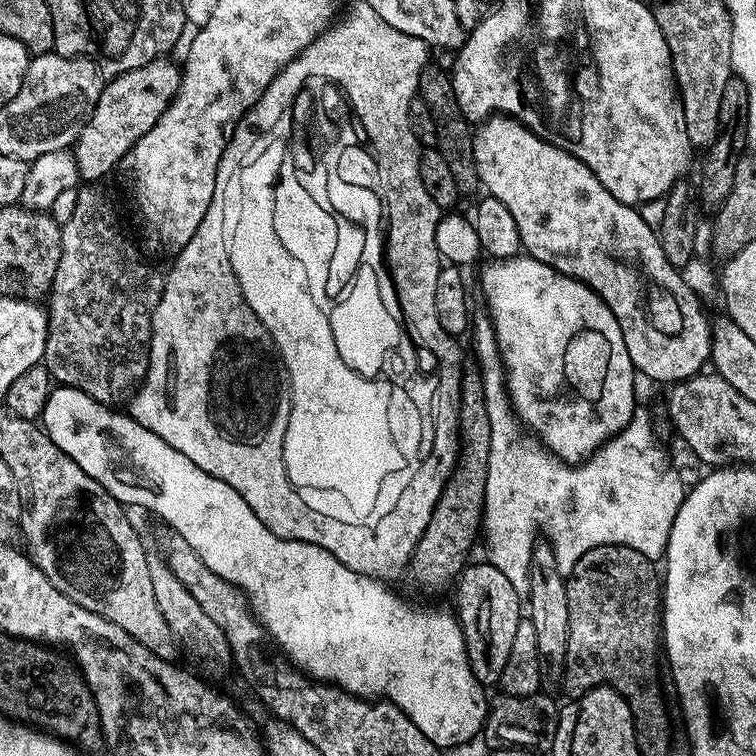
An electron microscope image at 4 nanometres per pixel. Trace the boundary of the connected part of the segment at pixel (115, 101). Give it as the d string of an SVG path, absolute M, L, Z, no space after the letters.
M161 58L146 62L146 66L138 66L129 72L123 72L120 76L113 76L104 85L104 93L98 98L98 106L94 110L88 125L80 132L74 145L74 155L78 162L81 181L100 182L103 176L114 173L120 167L120 160L162 118L162 114L168 108L168 104L180 92L180 74L182 68L175 59Z

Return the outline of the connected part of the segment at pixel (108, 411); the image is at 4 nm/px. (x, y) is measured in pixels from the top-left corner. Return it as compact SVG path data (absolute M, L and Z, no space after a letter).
M56 386L53 387L44 407L42 427L44 433L54 442L54 446L58 446L58 450L62 450L62 454L66 454L71 460L78 462L78 466L82 466L82 470L86 470L86 474L90 474L90 478L99 482L118 503L125 506L133 504L136 508L157 512L168 523L165 525L171 531L182 534L182 538L186 538L186 542L190 542L190 550L194 550L194 554L198 554L198 558L202 558L202 562L206 562L206 566L210 566L210 570L214 570L214 574L226 578L226 582L241 588L246 594L253 614L270 637L271 643L275 647L277 644L280 647L277 649L287 656L305 676L319 680L321 684L335 684L337 688L344 688L355 696L383 698L396 704L408 715L410 722L414 722L414 726L418 726L418 730L422 730L422 734L426 734L426 738L430 738L430 742L434 742L436 747L441 750L456 748L459 744L464 744L467 740L474 739L475 736L477 739L481 735L484 720L488 717L490 700L487 695L484 697L485 685L480 684L478 678L474 678L460 622L451 611L443 612L440 608L415 608L414 605L407 604L398 593L391 592L388 589L391 587L385 581L375 580L373 576L366 574L358 574L354 570L350 570L350 566L342 566L342 562L338 562L338 558L334 558L334 554L330 554L330 550L326 550L322 546L314 546L310 542L278 538L278 534L266 530L266 526L262 526L262 522L258 522L254 510L250 510L250 506L246 506L246 498L242 498L242 494L238 494L234 490L234 486L230 486L226 482L222 482L222 478L214 478L210 474L206 474L206 470L194 466L194 462L190 462L190 458L186 458L186 454L182 454L166 442L162 442L162 438L158 438L158 434L146 430L146 426L142 426L130 414L124 413L123 416L122 413L116 411L120 410L100 404L82 390Z

